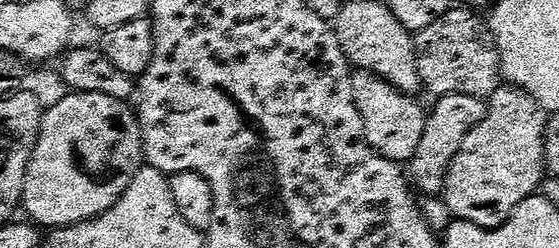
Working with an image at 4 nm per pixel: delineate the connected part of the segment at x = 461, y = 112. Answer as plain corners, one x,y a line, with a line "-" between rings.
449,94
440,96
434,101
435,109
427,112
425,134
421,134
421,142
417,146
417,154
409,162
409,180
416,193
427,198
442,197
445,178
449,174
449,166
453,158
457,158
457,150
461,150
461,142
465,142
465,134
481,122
487,113
487,100
473,98
469,94

